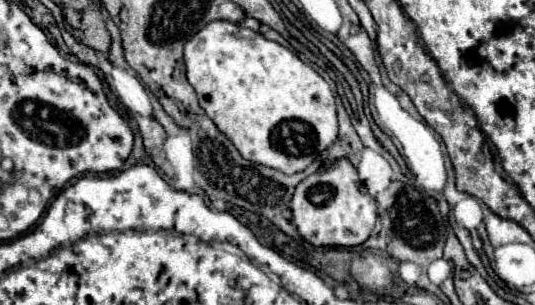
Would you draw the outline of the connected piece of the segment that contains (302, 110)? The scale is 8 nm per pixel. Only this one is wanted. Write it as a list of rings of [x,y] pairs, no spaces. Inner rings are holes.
[[[213,20],[205,24],[187,44],[183,52],[187,80],[195,88],[199,106],[215,122],[215,126],[233,142],[239,154],[251,162],[295,174],[305,170],[323,150],[337,138],[335,98],[329,84],[305,62],[301,62],[285,46],[267,40],[263,34],[243,26],[241,22]]]

